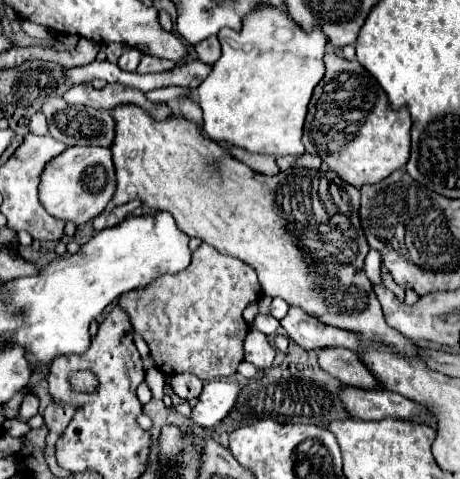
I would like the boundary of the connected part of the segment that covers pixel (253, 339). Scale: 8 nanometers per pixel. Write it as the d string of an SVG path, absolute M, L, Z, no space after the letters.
M255 327L249 329L249 333L243 341L243 349L245 349L245 361L253 363L257 369L271 367L271 363L275 359L275 349L267 341L267 337L263 333L259 333Z

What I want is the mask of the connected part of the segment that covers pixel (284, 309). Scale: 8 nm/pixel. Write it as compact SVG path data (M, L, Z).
M275 297L270 305L270 314L277 320L281 320L287 314L289 307L283 299Z

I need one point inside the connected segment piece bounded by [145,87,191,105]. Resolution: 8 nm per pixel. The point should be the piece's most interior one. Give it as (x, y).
(169, 94)

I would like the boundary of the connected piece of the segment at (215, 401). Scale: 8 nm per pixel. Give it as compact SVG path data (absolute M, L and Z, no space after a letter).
M221 379L205 383L197 403L191 407L191 419L199 427L217 425L229 409L233 409L241 385L235 379Z

